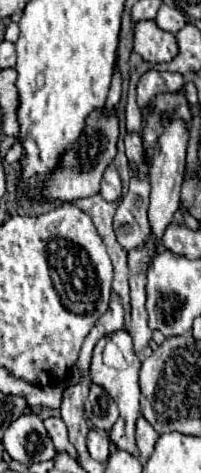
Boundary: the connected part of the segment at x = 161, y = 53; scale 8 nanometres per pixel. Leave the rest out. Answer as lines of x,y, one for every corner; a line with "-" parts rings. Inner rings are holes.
141,20
135,24
133,50
151,64
171,62
179,52
175,36
157,28
157,24
151,20

